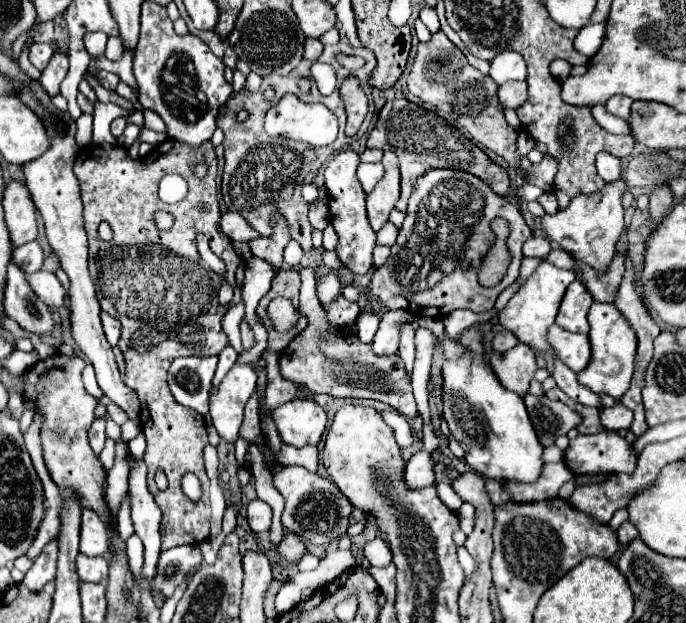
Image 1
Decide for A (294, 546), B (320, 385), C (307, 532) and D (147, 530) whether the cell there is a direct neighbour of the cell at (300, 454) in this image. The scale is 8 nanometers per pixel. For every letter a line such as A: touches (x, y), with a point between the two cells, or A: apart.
A: apart
B: apart
C: touches (299, 465)
D: apart

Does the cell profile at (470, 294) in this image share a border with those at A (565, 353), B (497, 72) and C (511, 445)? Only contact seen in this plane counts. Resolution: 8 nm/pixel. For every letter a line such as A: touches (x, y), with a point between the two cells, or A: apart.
A: apart
B: apart
C: apart

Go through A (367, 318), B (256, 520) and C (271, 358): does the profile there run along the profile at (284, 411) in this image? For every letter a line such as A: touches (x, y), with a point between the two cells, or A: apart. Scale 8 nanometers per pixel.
A: apart
B: apart
C: touches (285, 402)

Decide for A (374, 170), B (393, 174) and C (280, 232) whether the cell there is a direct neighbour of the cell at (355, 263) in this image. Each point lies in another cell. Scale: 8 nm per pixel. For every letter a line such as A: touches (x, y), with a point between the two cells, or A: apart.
A: touches (359, 180)
B: touches (366, 214)
C: apart

